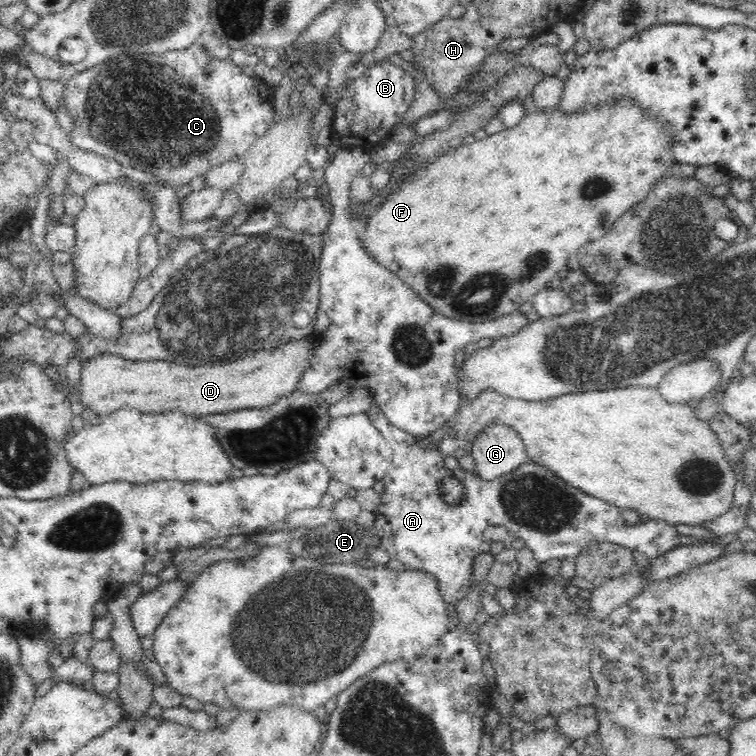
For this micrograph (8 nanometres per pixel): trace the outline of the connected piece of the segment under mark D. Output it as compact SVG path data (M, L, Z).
M314 334L278 344L273 350L256 350L243 355L240 359L231 359L214 366L182 366L165 360L131 361L118 355L102 353L88 359L81 366L78 386L69 387L80 398L83 408L90 408L102 418L120 408L132 408L144 414L164 414L164 412L181 412L188 416L218 414L226 411L266 408L280 398L293 393L303 375L303 370L310 366L310 357L317 343L318 335Z

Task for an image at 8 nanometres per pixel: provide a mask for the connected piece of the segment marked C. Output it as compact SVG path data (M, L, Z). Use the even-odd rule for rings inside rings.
M198 40L184 50L162 54L138 54L112 57L98 66L84 70L63 83L64 105L74 119L70 143L74 147L117 160L121 166L131 166L161 178L166 187L184 186L192 178L205 175L224 162L242 157L258 138L274 123L272 99L260 77L245 74L229 57L216 59Z

